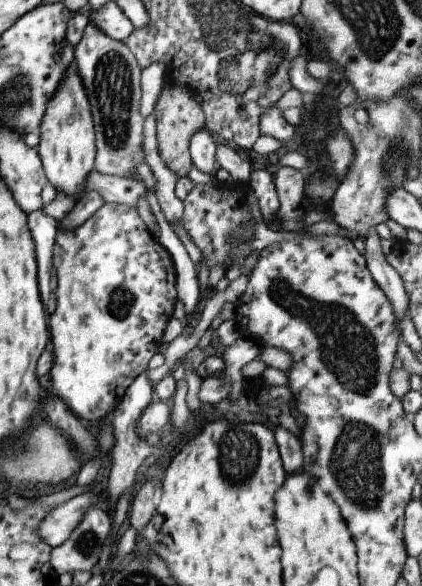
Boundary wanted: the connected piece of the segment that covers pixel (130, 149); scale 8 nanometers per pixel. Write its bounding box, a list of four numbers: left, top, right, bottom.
[74,22,145,177]

